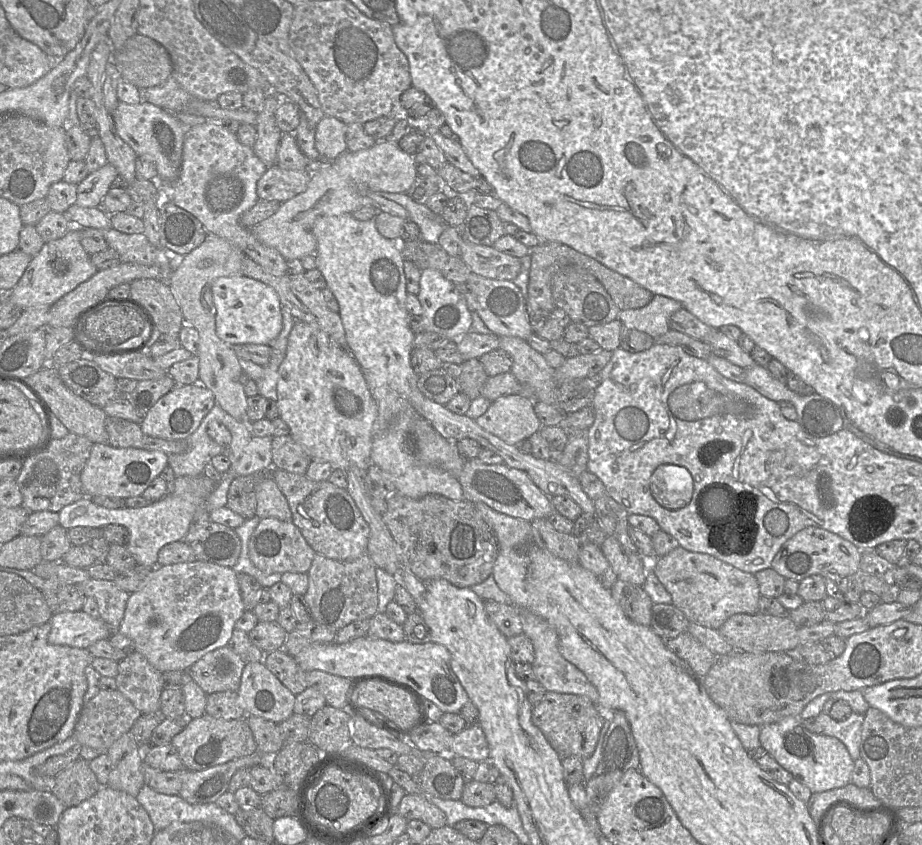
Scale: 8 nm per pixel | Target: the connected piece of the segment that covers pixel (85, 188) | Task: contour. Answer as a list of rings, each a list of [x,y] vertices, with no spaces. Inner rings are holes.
[[[109,163],[89,173],[85,179],[77,184],[75,204],[85,208],[99,207],[113,180],[118,175],[116,168]]]

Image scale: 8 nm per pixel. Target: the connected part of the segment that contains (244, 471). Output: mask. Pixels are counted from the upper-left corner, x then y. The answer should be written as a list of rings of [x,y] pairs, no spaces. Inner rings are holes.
[[[252,436],[239,460],[232,462],[224,475],[230,475],[235,479],[239,476],[271,471],[273,468],[272,439],[272,436]]]

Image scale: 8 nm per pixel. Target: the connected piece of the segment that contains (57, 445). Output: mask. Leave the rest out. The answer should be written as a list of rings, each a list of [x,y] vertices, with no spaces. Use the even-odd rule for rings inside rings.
[[[69,432],[61,439],[53,439],[48,450],[23,463],[16,479],[23,496],[22,506],[30,512],[59,512],[64,506],[84,498],[81,473],[90,457],[93,444],[88,438]]]

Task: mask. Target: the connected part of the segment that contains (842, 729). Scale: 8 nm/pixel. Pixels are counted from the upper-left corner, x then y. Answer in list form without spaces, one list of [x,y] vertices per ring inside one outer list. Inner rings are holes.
[[[821,712],[816,718],[822,726],[822,734],[839,739],[855,761],[861,758],[860,744],[864,717],[865,715],[853,712],[848,719],[836,721],[830,715]]]

